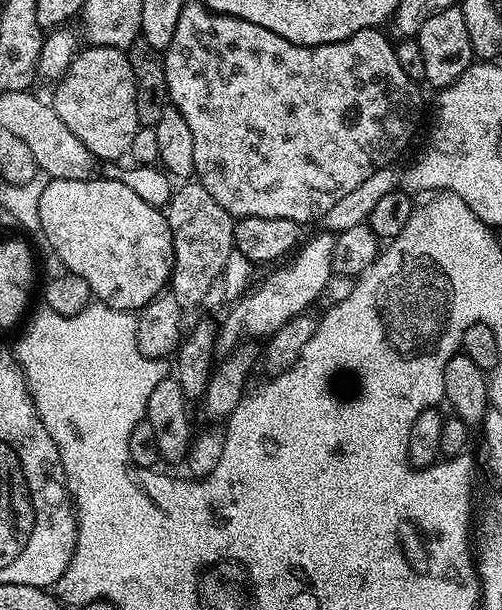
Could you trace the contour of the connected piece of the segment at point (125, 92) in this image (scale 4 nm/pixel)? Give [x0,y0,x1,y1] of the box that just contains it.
[53,44,139,162]

